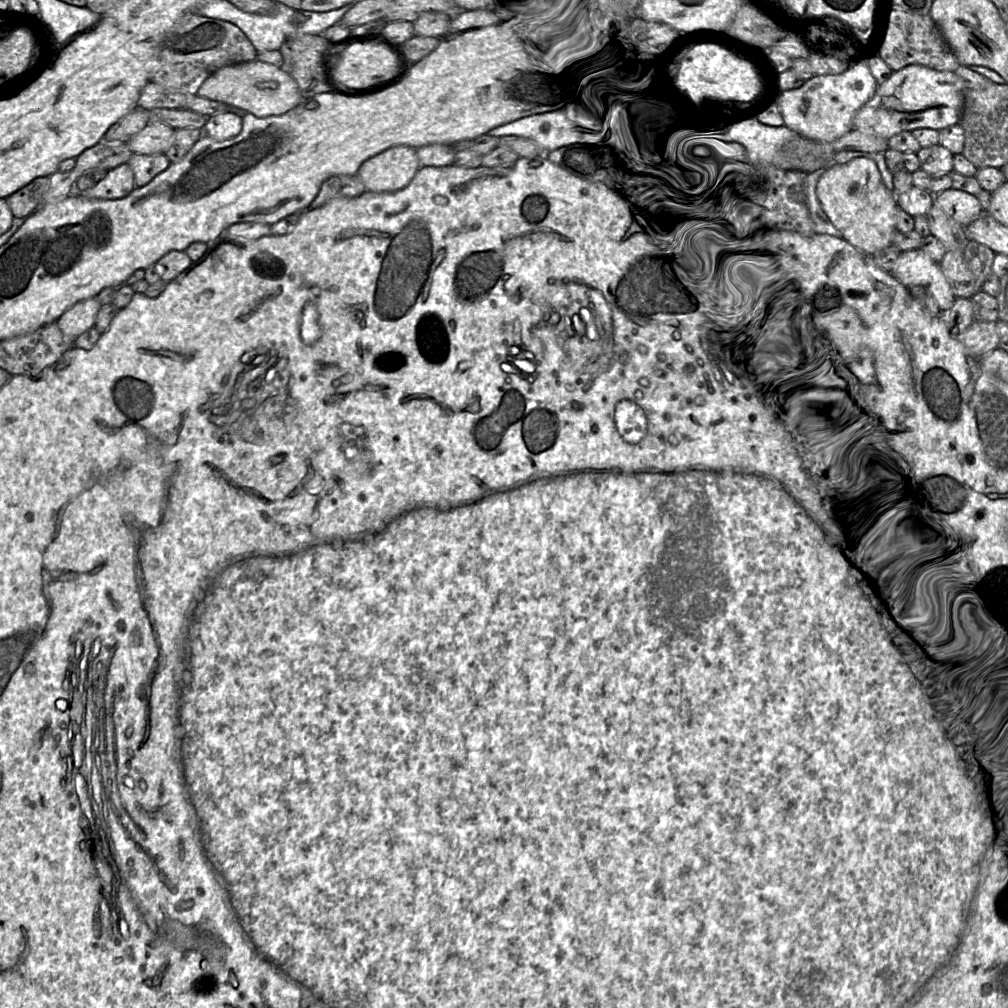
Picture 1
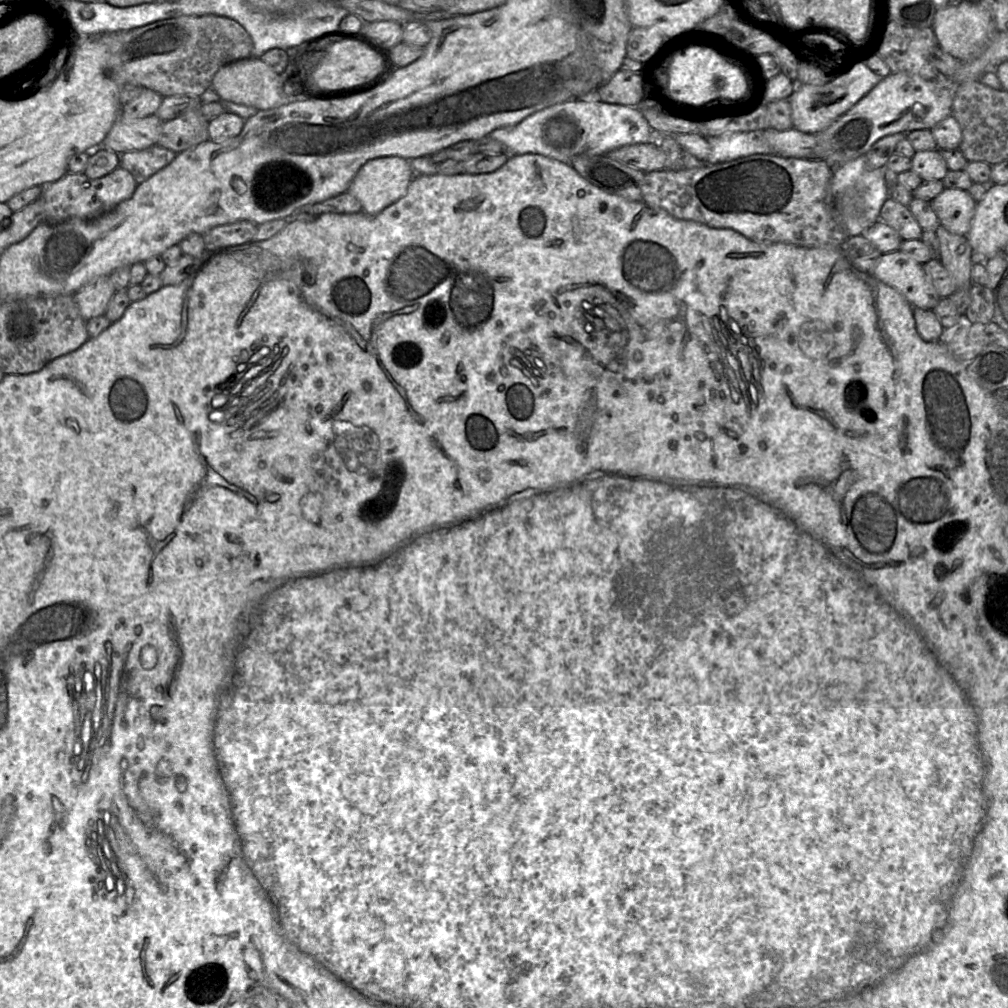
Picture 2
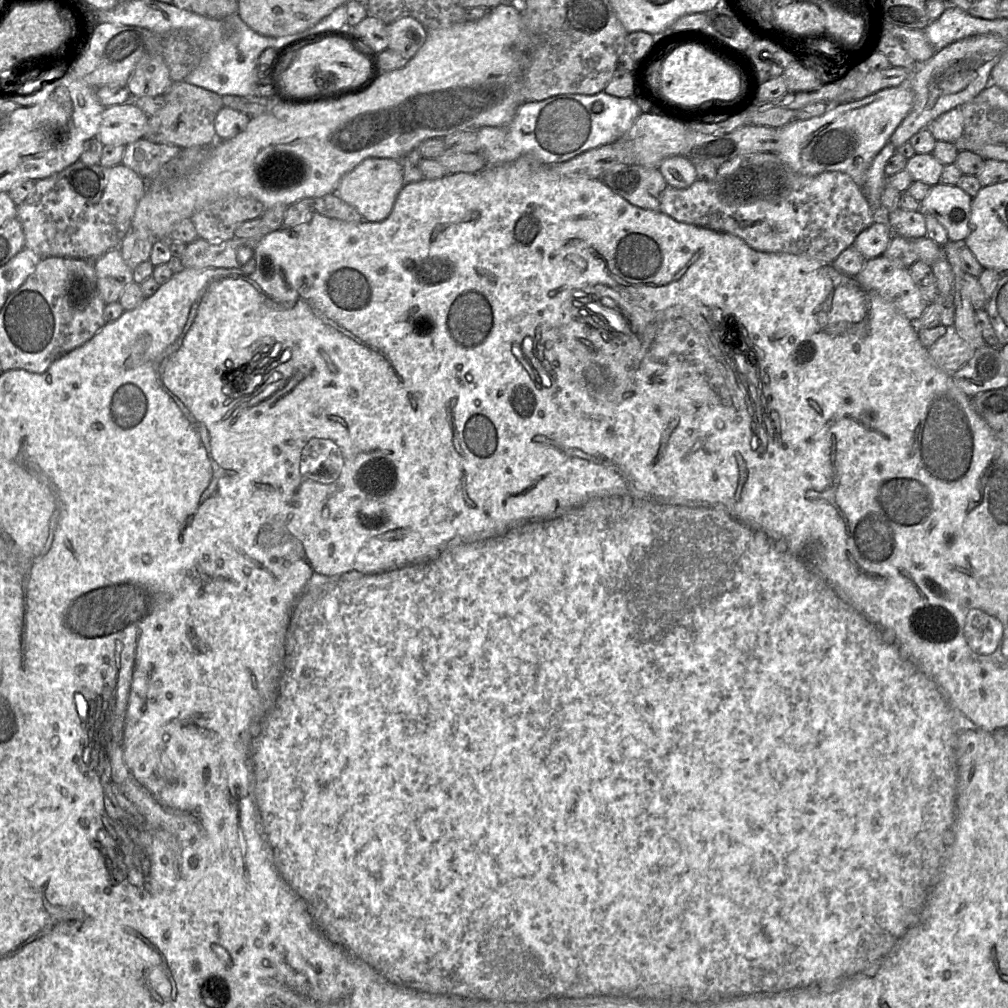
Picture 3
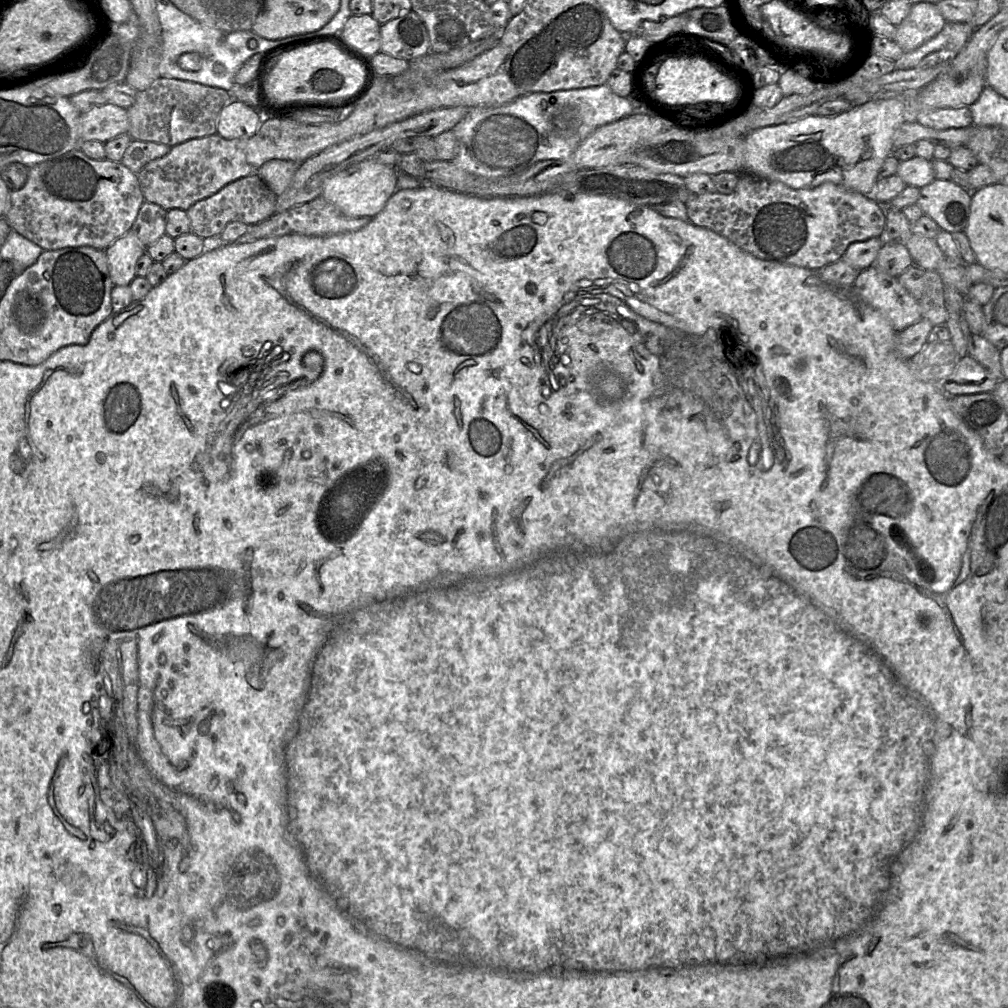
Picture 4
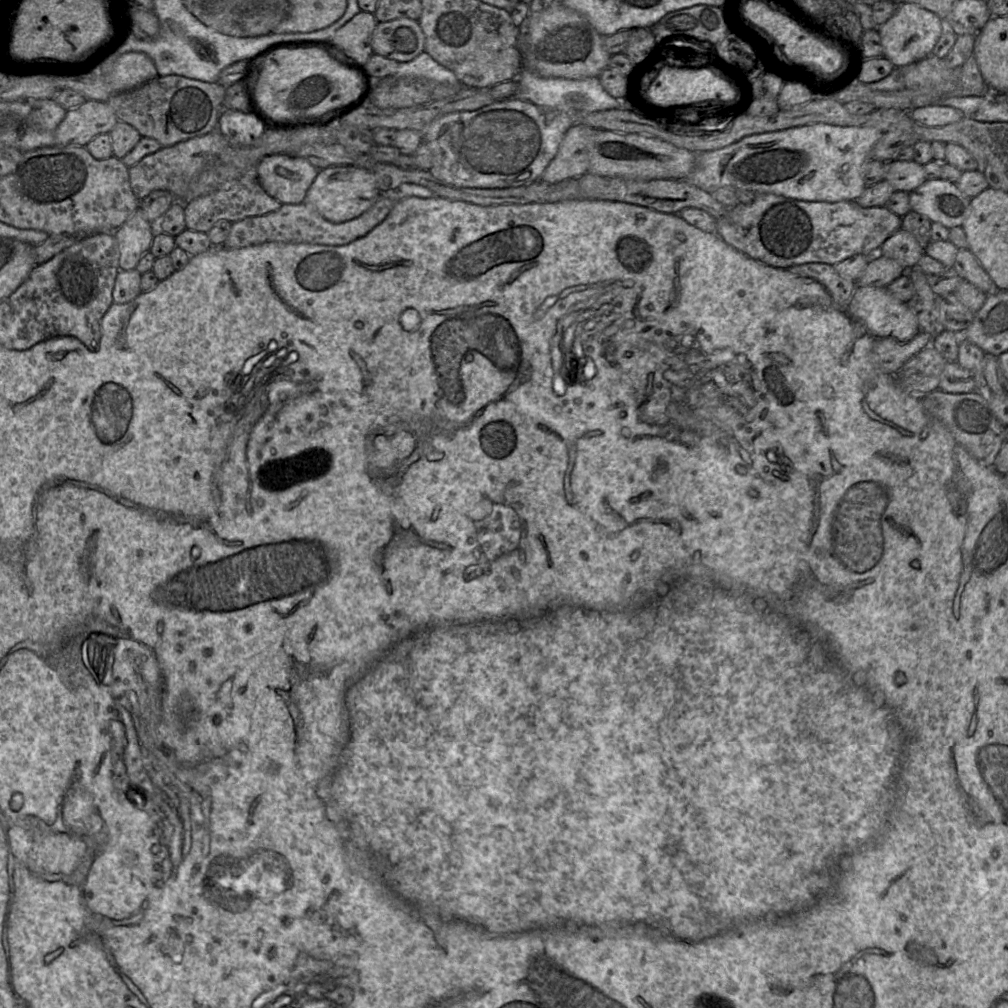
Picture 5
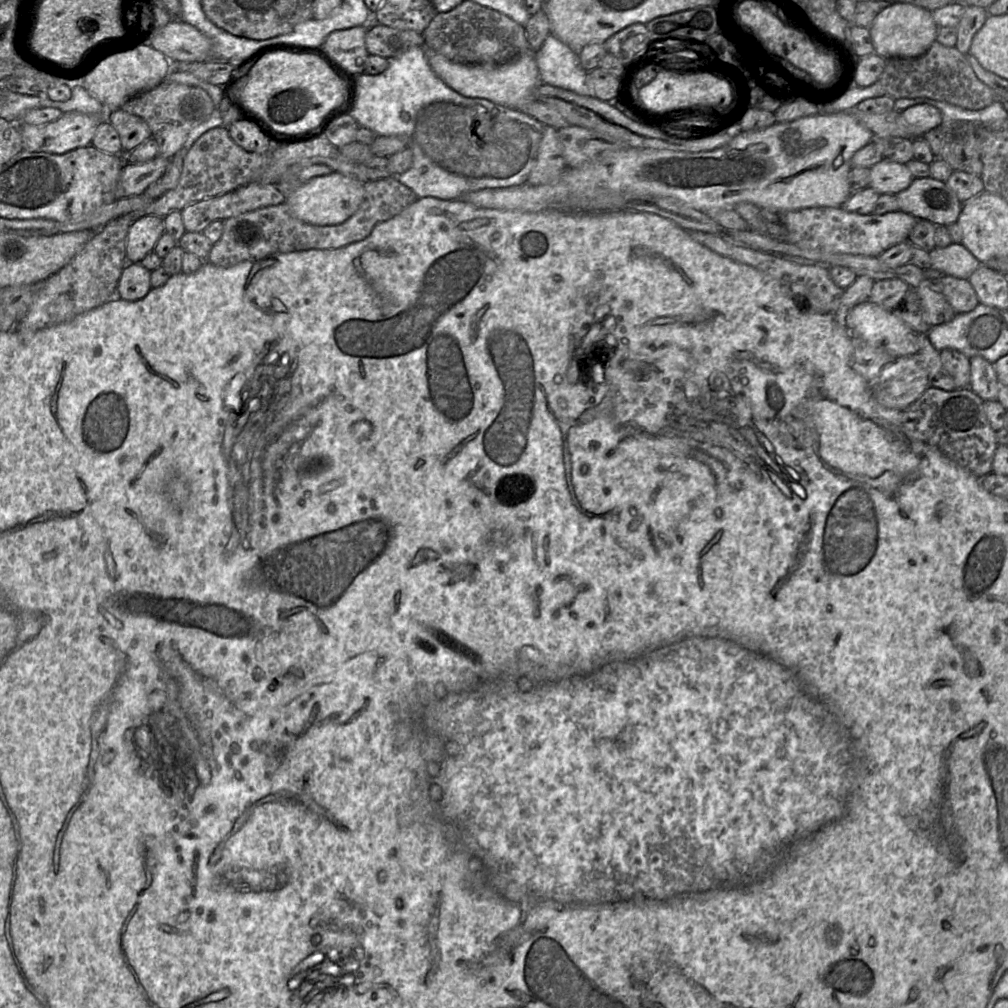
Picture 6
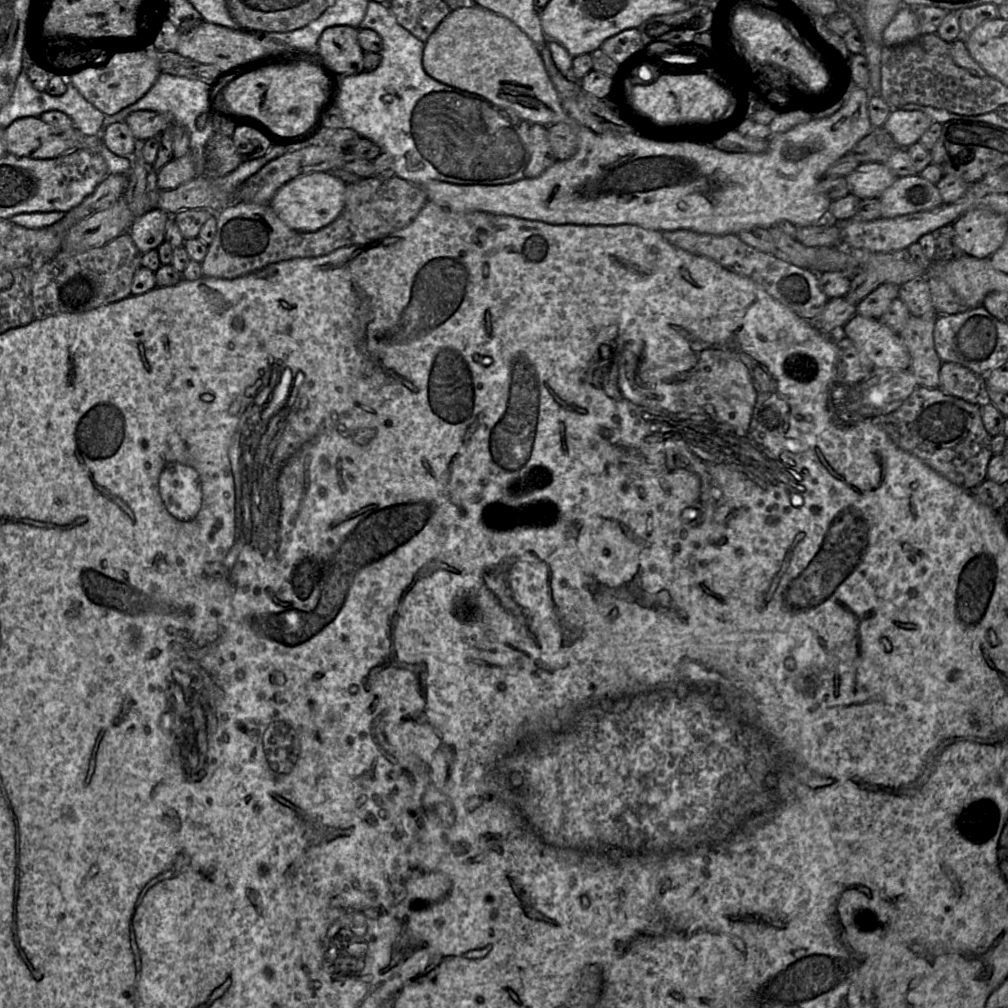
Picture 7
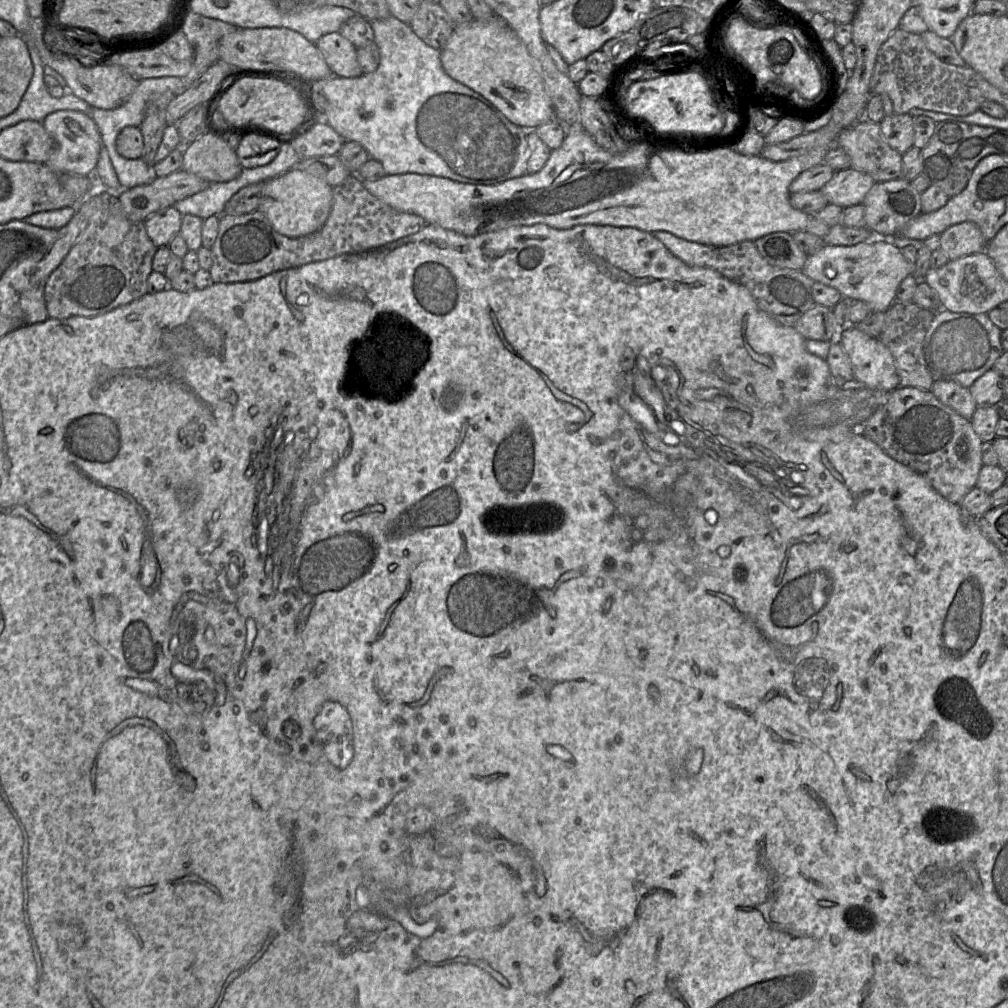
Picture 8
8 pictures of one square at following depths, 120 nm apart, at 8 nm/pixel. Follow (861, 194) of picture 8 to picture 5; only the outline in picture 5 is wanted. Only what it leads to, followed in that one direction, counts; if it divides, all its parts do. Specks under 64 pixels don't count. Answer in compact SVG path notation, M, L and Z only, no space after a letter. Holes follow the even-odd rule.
M891 160L887 162L886 181L896 191L911 192L927 181L923 165L912 161Z

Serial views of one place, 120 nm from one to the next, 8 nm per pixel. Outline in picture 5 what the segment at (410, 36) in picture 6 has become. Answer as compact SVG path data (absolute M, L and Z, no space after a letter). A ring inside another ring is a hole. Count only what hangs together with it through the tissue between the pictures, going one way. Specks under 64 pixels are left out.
M401 18L379 22L371 44L374 54L399 63L409 62L424 52L425 35L419 21Z

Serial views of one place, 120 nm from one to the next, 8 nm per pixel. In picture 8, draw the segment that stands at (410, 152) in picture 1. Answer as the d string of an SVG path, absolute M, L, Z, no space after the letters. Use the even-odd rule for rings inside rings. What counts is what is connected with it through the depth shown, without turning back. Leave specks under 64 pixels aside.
M292 168L264 182L260 210L280 234L296 238L318 231L328 219L332 207L333 187L307 171Z

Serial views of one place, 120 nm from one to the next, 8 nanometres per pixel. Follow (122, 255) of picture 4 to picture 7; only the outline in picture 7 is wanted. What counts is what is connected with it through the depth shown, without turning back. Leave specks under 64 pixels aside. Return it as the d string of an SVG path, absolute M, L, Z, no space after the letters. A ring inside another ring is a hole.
M155 208L132 224L129 234L142 254L157 249L165 241L166 227L171 218L167 212Z

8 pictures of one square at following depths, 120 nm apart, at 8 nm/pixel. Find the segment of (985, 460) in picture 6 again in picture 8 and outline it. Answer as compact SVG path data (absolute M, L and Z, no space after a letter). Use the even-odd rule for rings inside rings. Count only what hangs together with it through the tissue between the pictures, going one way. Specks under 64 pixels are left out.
M898 387L889 391L886 403L864 422L860 432L876 443L888 456L923 475L933 489L951 503L961 503L976 486L983 467L983 442L973 430L970 420L944 405L930 390Z

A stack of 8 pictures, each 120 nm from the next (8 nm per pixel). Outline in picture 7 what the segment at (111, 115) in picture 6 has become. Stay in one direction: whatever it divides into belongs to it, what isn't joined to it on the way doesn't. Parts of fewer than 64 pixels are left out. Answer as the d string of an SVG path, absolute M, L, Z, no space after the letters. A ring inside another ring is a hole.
M139 110L129 114L124 122L129 126L134 138L143 141L160 135L172 126L168 115L147 110Z

